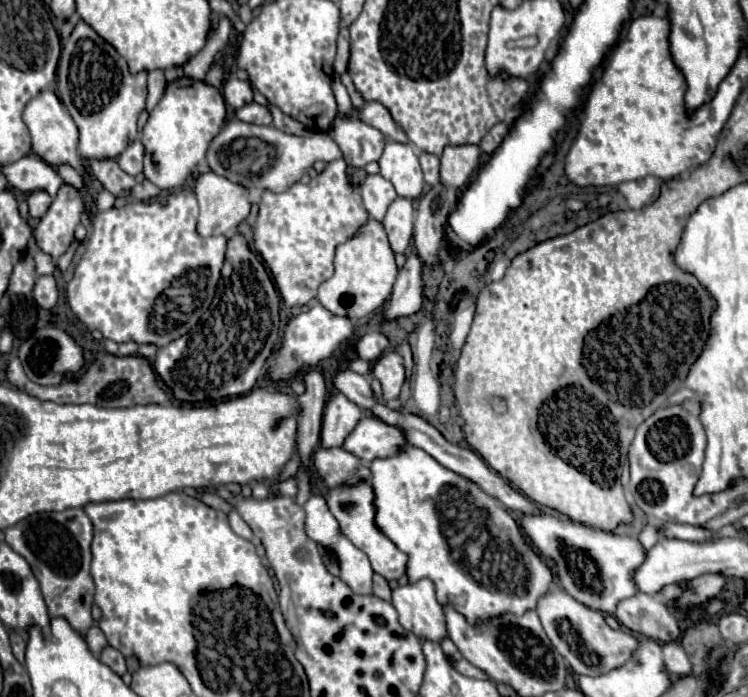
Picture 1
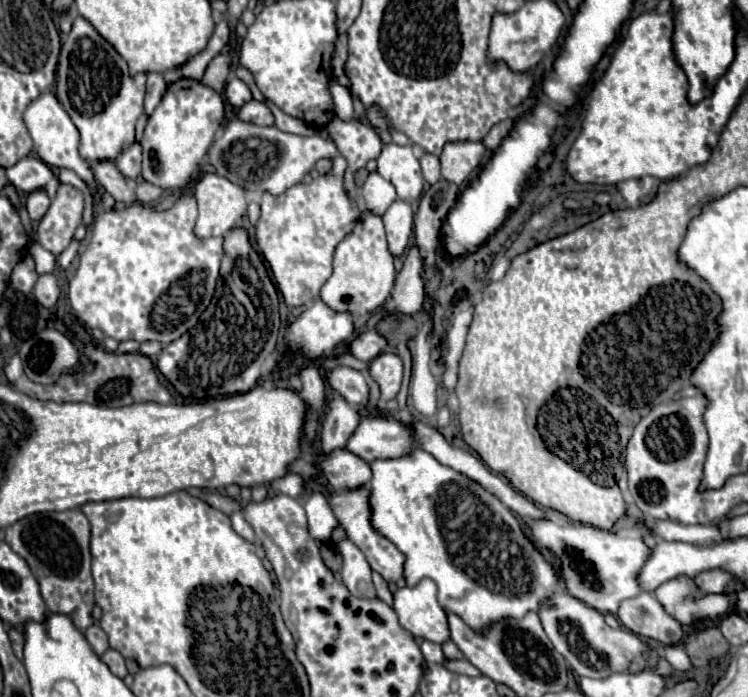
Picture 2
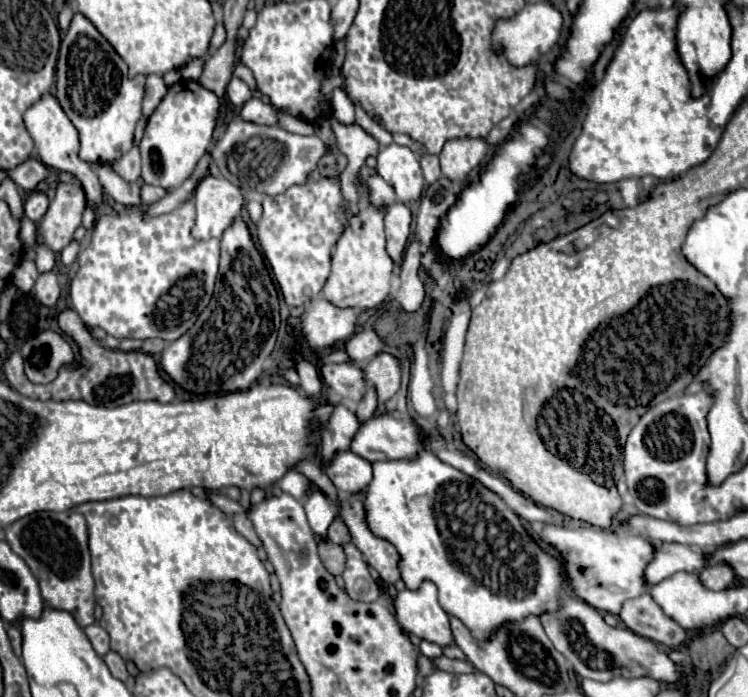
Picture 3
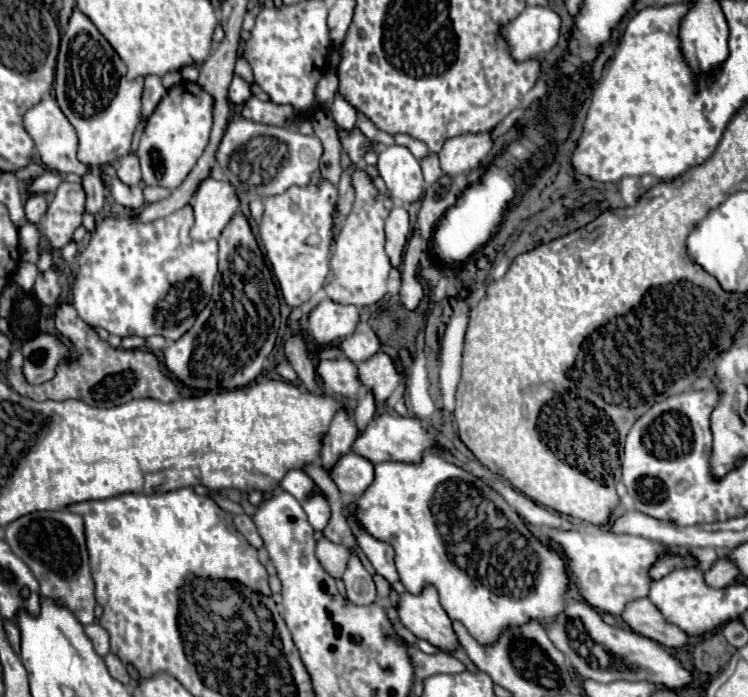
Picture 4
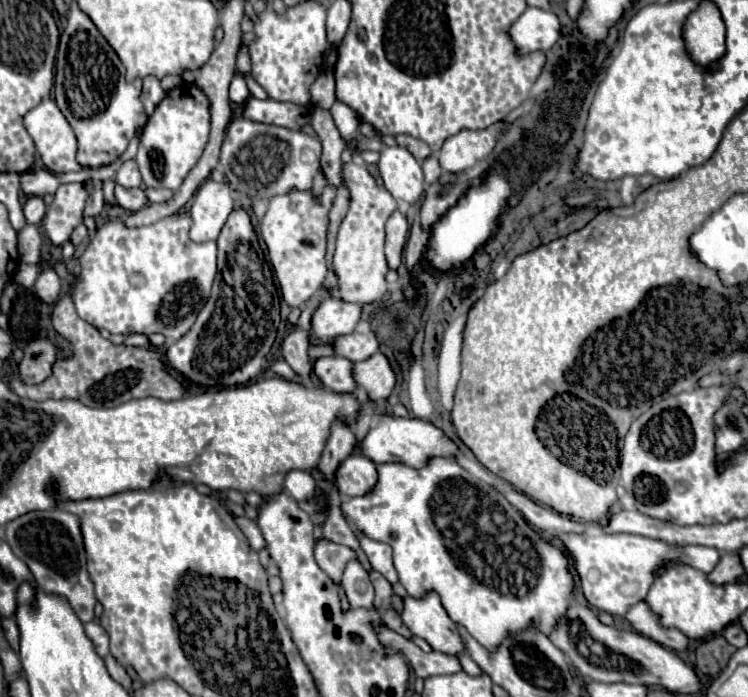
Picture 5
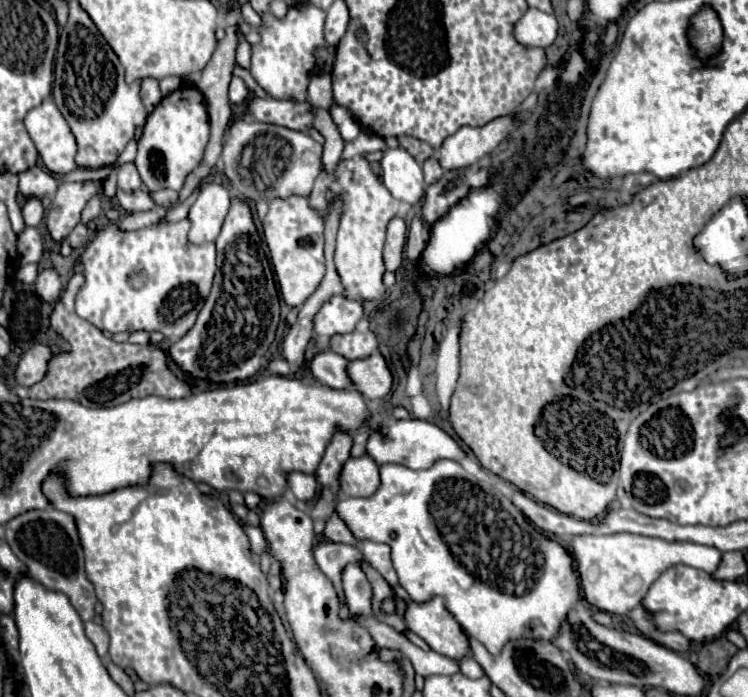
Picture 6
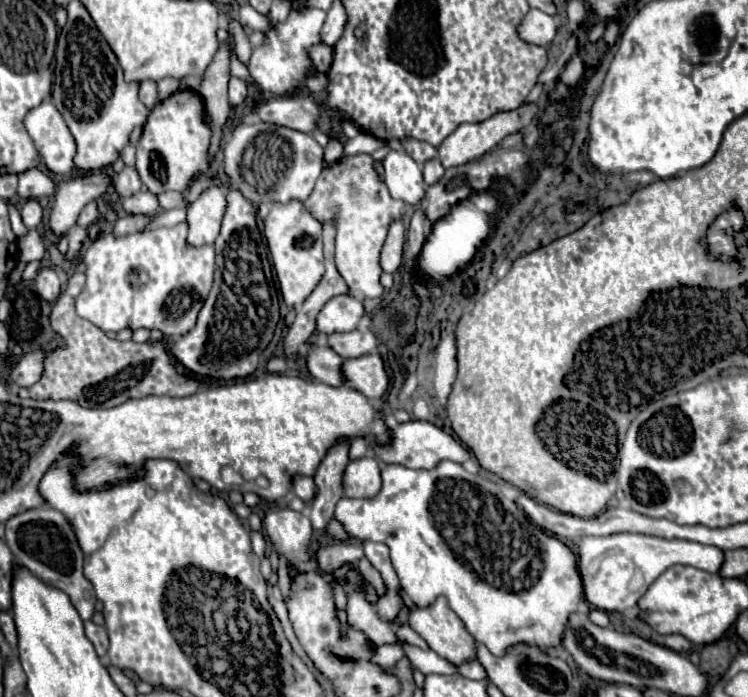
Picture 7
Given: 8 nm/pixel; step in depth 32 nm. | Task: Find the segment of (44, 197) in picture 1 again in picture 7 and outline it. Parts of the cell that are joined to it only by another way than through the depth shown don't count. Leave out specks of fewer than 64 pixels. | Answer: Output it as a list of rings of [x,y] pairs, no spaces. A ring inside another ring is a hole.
[[[28,200],[24,204],[24,208],[20,210],[20,216],[22,216],[22,222],[28,230],[34,230],[40,226],[42,222],[42,206],[36,202],[36,200]]]

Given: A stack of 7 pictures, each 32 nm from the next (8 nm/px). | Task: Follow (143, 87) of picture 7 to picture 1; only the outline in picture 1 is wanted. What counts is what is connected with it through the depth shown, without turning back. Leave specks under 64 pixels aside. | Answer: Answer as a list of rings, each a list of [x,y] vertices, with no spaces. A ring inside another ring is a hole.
[[[162,70],[148,72],[148,98],[146,98],[146,110],[148,112],[158,104],[160,96],[164,94],[164,88],[166,88],[164,72]]]

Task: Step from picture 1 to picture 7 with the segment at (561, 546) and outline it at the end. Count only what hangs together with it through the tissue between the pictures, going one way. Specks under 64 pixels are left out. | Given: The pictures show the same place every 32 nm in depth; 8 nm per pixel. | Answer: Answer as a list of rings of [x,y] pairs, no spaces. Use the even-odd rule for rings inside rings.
[[[612,534],[586,536],[578,542],[578,570],[584,582],[586,600],[600,610],[622,612],[634,608],[646,588],[670,566],[690,564],[706,572],[718,572],[724,564],[724,552],[716,546],[698,544],[692,540],[666,540],[648,534]]]

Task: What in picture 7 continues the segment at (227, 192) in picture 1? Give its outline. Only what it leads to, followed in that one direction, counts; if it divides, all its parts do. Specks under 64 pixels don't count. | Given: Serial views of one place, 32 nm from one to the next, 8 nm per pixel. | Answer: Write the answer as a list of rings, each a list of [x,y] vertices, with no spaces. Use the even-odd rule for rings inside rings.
[[[212,186],[206,190],[190,208],[186,214],[188,222],[188,244],[192,246],[204,246],[214,244],[220,222],[226,210],[226,196],[220,186]]]

